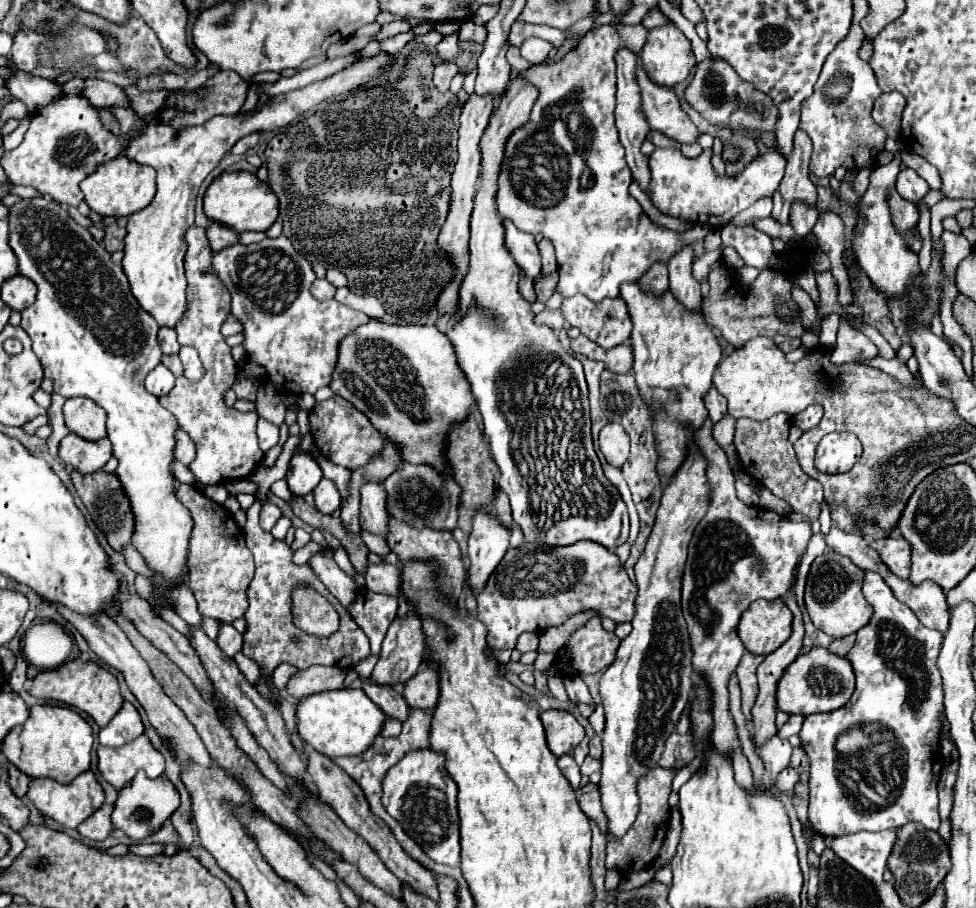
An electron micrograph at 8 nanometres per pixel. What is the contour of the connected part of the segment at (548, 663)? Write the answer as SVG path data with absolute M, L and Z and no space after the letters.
M539 652L533 668L535 670L549 670L557 662L557 652Z

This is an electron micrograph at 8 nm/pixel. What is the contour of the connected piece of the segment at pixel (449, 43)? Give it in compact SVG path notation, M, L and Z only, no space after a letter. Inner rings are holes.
M453 33L451 36L445 36L437 46L435 46L435 54L439 60L453 60L457 54L459 42L459 33Z

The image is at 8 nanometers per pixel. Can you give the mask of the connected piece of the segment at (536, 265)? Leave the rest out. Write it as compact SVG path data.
M503 220L503 224L505 224L505 246L513 254L515 262L521 266L521 270L527 276L537 278L541 272L541 258L539 258L535 238L527 232L519 232L517 228L513 228L509 220Z

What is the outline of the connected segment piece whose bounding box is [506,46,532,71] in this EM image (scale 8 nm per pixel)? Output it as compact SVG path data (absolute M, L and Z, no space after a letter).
M512 46L508 49L506 59L510 66L518 71L523 71L530 68L532 65L526 63L526 60L520 55L518 50L520 50L520 48L516 46Z

